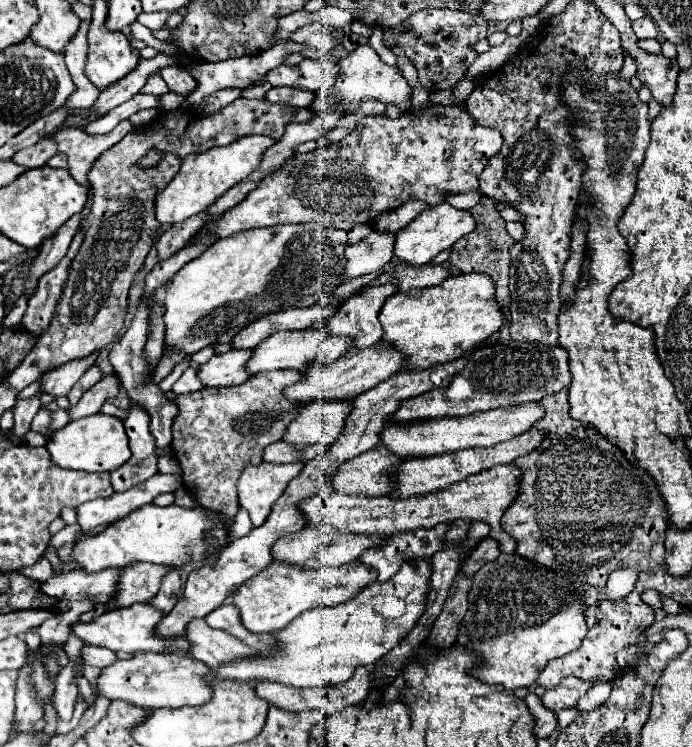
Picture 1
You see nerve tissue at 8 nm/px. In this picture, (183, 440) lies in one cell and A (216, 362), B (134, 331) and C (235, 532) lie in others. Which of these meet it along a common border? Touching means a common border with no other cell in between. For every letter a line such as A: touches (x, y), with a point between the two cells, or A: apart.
A: touches (228, 386)
B: touches (171, 428)
C: touches (235, 517)

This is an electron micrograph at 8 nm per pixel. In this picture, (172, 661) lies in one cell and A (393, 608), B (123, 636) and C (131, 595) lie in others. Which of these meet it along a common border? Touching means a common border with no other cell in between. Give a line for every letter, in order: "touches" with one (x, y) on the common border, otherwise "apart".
A: touches (205, 675)
B: touches (153, 651)
C: apart

